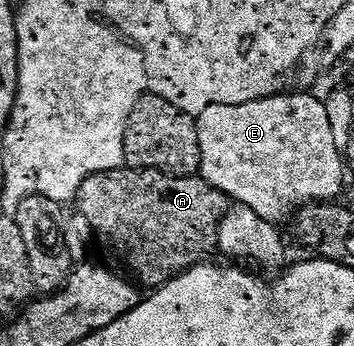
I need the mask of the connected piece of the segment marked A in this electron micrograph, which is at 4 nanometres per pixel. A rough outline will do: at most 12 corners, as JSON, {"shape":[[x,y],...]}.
{"shape":[[125,166],[74,207],[159,290],[196,267],[230,201],[199,175]]}

